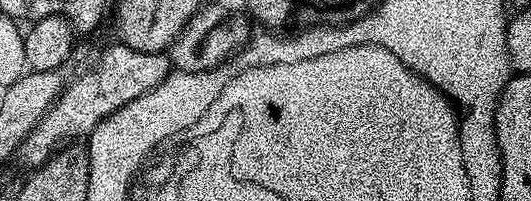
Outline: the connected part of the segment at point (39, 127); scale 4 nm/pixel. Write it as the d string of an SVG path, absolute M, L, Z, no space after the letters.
M112 42L112 47L107 48L99 55L99 60L92 65L88 71L83 71L79 76L72 78L64 87L59 98L55 100L37 121L33 133L21 141L17 152L17 159L27 166L27 169L34 169L45 165L59 151L66 147L78 144L86 140L117 109L129 105L129 101L137 101L137 97L145 97L149 89L157 89L161 81L170 75L173 68L171 60L163 53L137 53L137 49L129 49L124 43Z

